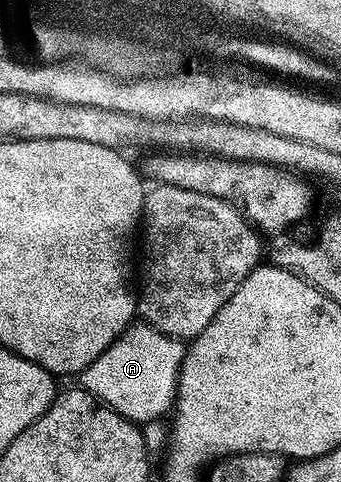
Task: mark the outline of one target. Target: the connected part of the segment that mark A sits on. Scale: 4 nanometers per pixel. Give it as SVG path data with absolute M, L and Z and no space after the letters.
M139 320L128 326L120 338L113 340L113 344L109 344L109 348L105 348L105 352L101 352L101 356L97 356L97 360L78 375L77 382L128 422L155 422L162 414L172 413L184 355L185 346L180 339L162 334L157 328Z

